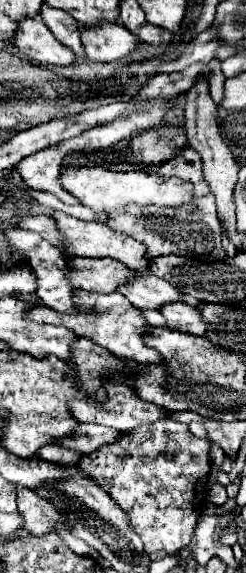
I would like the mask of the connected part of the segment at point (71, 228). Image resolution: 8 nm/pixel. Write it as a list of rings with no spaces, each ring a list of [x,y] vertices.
[[[53,212],[53,220],[57,224],[57,230],[63,238],[63,248],[65,252],[73,252],[75,256],[89,256],[89,258],[115,258],[123,264],[127,264],[127,268],[131,270],[145,270],[149,260],[145,258],[147,254],[147,248],[143,244],[139,244],[137,240],[129,238],[129,236],[123,236],[123,234],[117,234],[113,230],[109,230],[105,224],[99,224],[99,222],[85,222],[85,220],[79,220],[79,218],[73,218],[65,212]]]

